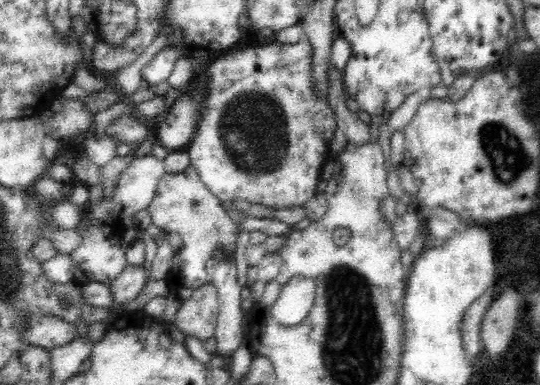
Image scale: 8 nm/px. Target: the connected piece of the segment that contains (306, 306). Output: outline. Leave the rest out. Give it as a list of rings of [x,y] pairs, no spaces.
[[[293,275],[271,307],[271,315],[282,325],[298,325],[308,315],[314,300],[314,280],[303,275]]]

